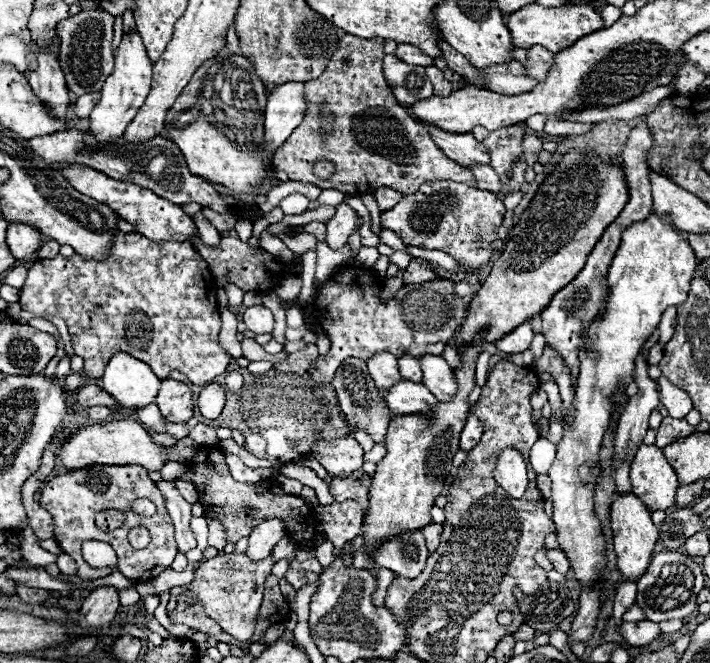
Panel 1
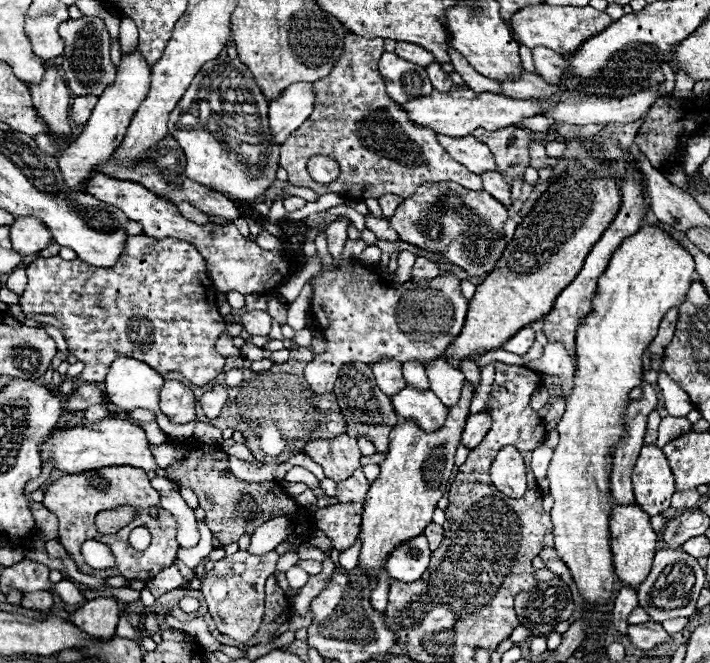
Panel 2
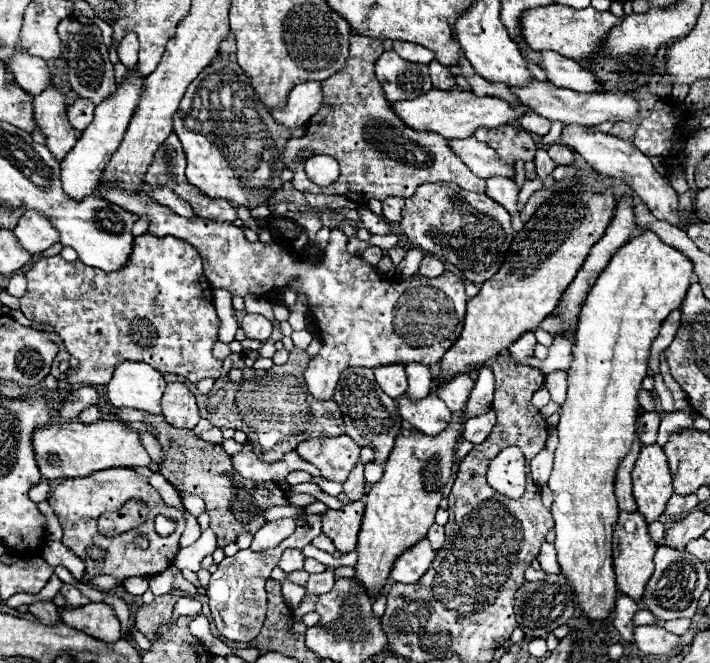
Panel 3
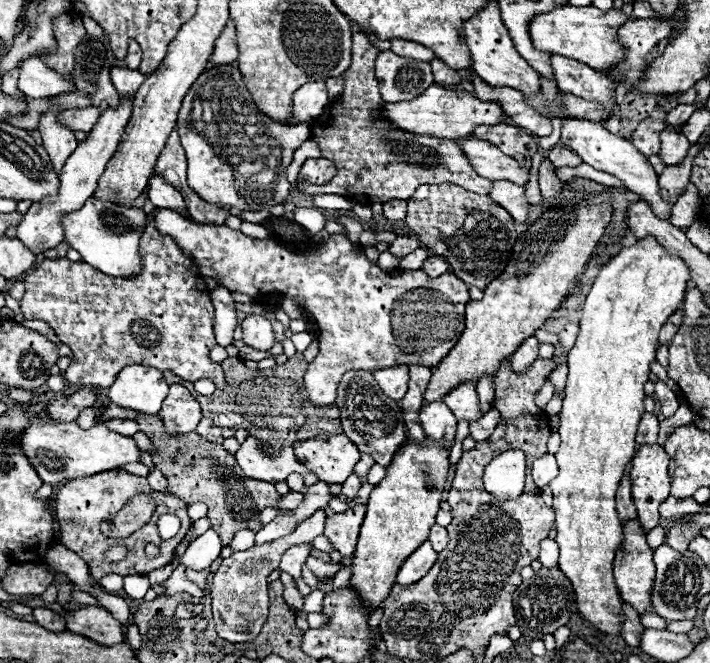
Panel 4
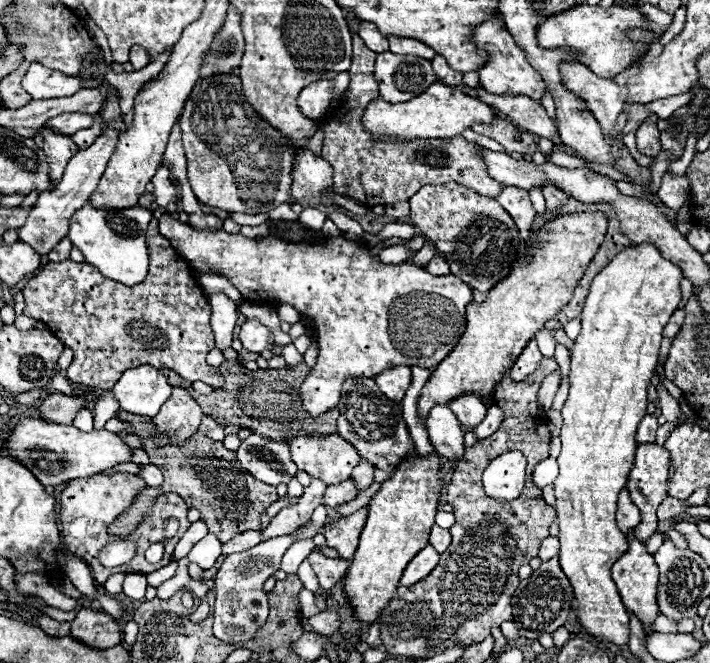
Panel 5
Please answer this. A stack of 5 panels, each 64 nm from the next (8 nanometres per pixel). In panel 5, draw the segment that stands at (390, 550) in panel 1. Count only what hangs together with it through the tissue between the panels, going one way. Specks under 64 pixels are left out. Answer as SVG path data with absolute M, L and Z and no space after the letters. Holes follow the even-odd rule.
M426 546L424 550L420 550L412 562L406 566L404 574L402 574L402 580L400 584L402 586L412 586L416 582L420 582L422 578L426 578L426 574L430 574L430 570L434 570L434 566L438 564L438 558L440 554L434 550L434 546Z

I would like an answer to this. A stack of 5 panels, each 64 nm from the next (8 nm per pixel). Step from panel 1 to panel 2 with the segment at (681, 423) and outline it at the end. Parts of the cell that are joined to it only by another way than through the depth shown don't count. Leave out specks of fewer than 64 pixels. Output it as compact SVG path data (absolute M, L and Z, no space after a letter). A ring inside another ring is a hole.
M664 416L658 428L658 440L656 446L662 448L664 444L668 444L672 438L678 438L686 432L692 430L692 424L688 422L686 416Z

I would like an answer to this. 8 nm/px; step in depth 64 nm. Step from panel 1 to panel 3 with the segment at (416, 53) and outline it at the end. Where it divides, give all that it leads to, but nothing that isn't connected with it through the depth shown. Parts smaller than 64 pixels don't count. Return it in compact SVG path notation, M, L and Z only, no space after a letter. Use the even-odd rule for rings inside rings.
M396 40L394 42L394 52L408 60L408 62L418 62L418 64L430 64L434 60L434 52L432 50L426 50L424 46L418 46L418 44L412 44L412 42L402 42L402 40Z

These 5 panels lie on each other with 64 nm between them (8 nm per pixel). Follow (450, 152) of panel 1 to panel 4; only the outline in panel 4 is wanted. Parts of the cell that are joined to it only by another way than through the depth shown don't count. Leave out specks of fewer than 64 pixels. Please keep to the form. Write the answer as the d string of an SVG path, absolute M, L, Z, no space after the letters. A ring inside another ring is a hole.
M462 140L460 146L480 176L488 180L508 180L518 186L528 184L530 164L518 164L512 156L502 154L484 140Z

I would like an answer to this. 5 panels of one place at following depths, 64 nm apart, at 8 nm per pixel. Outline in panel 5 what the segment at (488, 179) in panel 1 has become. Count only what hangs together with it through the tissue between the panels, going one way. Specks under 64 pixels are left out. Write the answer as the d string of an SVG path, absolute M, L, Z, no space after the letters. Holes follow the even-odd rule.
M506 186L502 190L502 194L496 196L496 200L502 204L502 208L514 218L520 236L524 240L530 240L530 232L532 232L532 224L536 218L536 210L530 202L530 196L526 190L518 190L514 186Z

